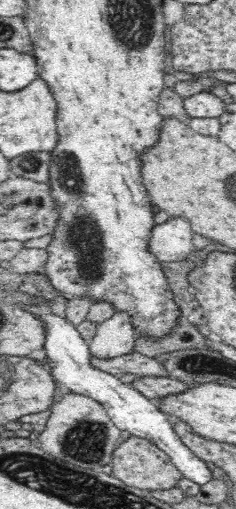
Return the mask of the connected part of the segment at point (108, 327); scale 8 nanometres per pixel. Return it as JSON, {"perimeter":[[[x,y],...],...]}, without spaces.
{"perimeter":[[[117,310],[111,318],[97,324],[95,336],[87,343],[91,356],[107,359],[133,352],[138,338],[130,316]]]}

